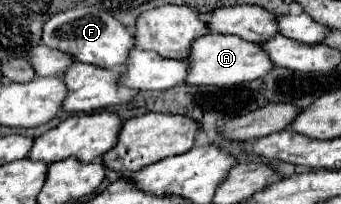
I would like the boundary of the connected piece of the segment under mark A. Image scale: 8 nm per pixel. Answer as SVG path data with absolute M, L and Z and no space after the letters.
M214 31L192 43L188 61L192 63L192 69L186 79L188 85L220 85L220 87L236 85L236 83L244 83L244 81L262 79L276 67L260 43L246 41L238 35L222 35L222 33L214 33Z

